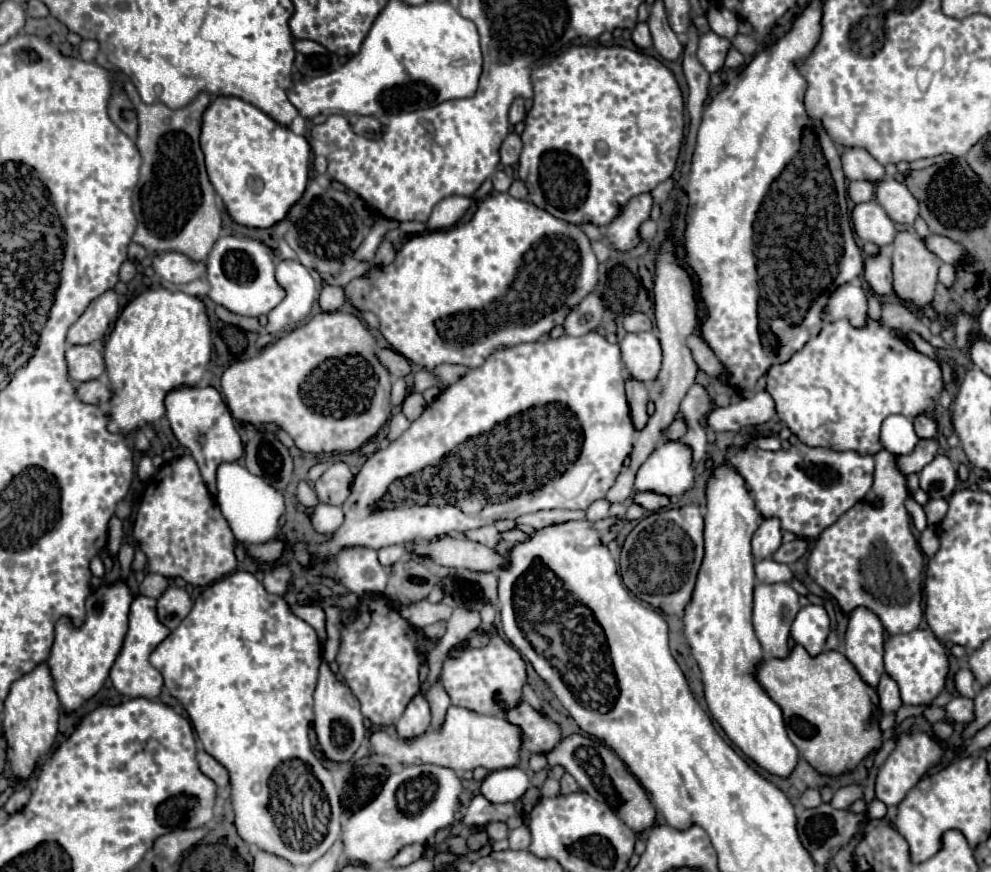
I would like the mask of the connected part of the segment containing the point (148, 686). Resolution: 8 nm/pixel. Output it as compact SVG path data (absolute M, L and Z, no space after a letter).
M137 595L129 609L129 631L125 635L123 649L121 649L115 665L111 667L111 683L119 691L119 695L129 697L129 699L135 699L135 697L143 697L143 699L151 699L151 701L159 699L161 689L163 689L163 677L149 663L149 655L169 633L171 631L157 617L157 601L151 597L145 597L145 595Z

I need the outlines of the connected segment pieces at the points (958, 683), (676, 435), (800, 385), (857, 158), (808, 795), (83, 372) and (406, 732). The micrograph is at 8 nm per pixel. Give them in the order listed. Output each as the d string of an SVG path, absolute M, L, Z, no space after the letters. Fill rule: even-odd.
M959 669L953 677L953 683L955 683L955 689L959 695L969 697L969 699L975 697L975 677L969 669Z
M677 419L675 421L675 425L669 425L667 429L665 429L665 439L667 441L679 441L683 435L685 435L685 431L687 431L687 425L685 425L685 421L683 419Z
M867 321L867 329L851 329L851 325L845 325L841 329L831 329L827 325L823 325L821 333L817 337L813 337L811 341L807 341L803 345L801 351L797 351L787 363L783 365L773 365L769 371L767 371L767 391L771 393L771 397L775 397L775 405L777 405L777 415L783 423L787 423L787 427L805 443L805 445L811 445L811 447L833 447L833 449L855 449L857 453L877 453L881 449L881 443L879 443L879 429L881 429L881 423L887 415L891 413L901 413L909 419L921 415L921 413L927 413L935 407L937 403L937 395L939 391L943 389L943 377L941 377L941 371L939 371L939 365L921 355L919 351L913 351L907 347L907 343L899 337L891 337L889 333L889 327L883 325L883 323L875 323L875 321Z
M845 149L843 155L841 155L841 161L843 161L843 171L845 171L845 177L849 181L871 181L871 183L877 183L885 177L885 171L883 171L883 165L877 163L865 149Z
M807 789L807 791L801 795L801 805L803 805L805 809L819 807L819 805L821 805L821 795L819 795L819 791L815 791L815 789Z
M73 345L65 351L69 379L85 383L97 379L105 373L103 355L95 345Z
M417 695L405 709L403 717L397 721L397 735L401 739L413 739L423 735L429 729L431 713L427 699L423 695Z

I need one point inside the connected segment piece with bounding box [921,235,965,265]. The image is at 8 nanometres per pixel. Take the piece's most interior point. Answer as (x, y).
(945, 249)

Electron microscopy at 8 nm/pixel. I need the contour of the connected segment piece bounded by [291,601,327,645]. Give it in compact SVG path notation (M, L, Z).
M291 601L291 611L297 617L301 617L303 621L307 621L317 631L321 643L325 645L327 631L325 631L325 611L323 611L323 605L321 603L297 603L297 601Z

